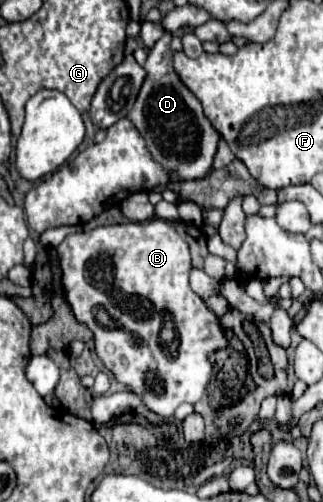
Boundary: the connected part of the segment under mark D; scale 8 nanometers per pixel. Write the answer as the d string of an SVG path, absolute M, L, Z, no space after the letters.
M165 33L149 51L147 61L143 65L147 77L141 85L139 97L129 113L129 119L145 139L151 157L165 171L171 173L171 181L181 183L181 181L203 179L213 171L213 157L221 133L205 117L199 99L181 83L181 79L173 71L173 51L169 43L171 33Z

